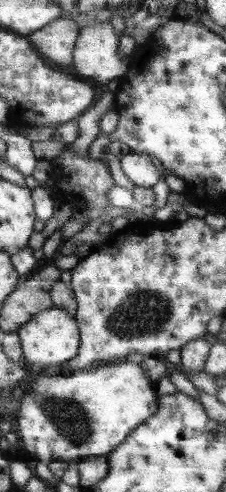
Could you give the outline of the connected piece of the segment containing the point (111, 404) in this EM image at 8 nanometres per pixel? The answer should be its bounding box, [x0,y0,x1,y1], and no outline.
[18,361,157,463]

